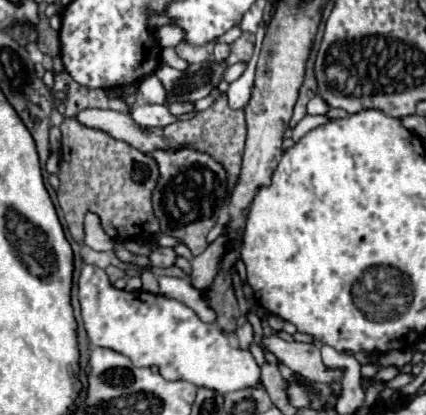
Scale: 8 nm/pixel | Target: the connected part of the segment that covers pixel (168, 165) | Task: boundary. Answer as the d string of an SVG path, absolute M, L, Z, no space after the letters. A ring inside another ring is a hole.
M159 148L159 150L153 150L149 156L159 166L159 180L157 180L157 186L153 190L153 214L161 224L161 232L181 240L191 250L193 256L199 256L207 248L205 238L207 238L209 230L217 224L217 220L219 220L217 212L223 208L225 198L227 198L229 188L231 188L227 170L211 154L199 152L193 148Z

